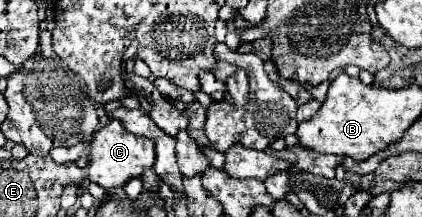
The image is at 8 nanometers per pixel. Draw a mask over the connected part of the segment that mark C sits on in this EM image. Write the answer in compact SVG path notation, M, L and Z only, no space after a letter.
M111 120L105 128L101 128L95 134L91 144L79 142L71 148L61 146L61 148L53 148L49 154L57 164L75 162L79 156L87 154L89 156L89 166L87 166L89 180L99 184L105 190L111 190L111 188L117 188L117 186L125 186L131 178L141 176L147 168L153 166L153 162L155 162L155 142L145 138L145 136L135 136L135 134L123 130L123 126L119 126L119 122Z

